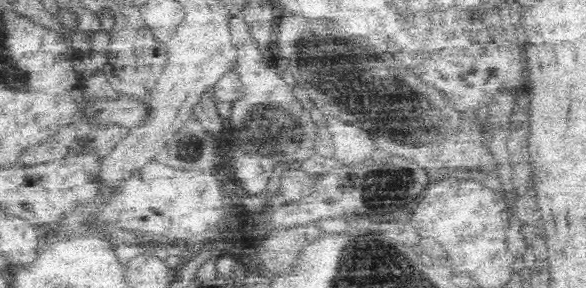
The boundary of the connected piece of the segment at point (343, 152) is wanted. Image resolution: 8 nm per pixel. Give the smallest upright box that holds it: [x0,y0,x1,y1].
[323,115,377,165]

